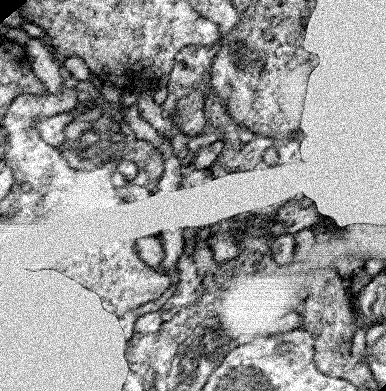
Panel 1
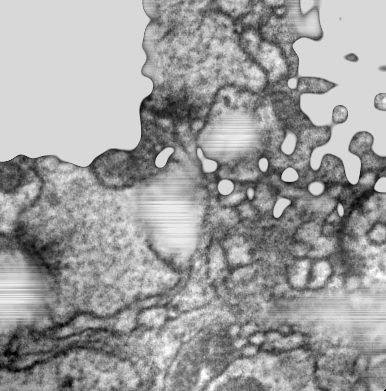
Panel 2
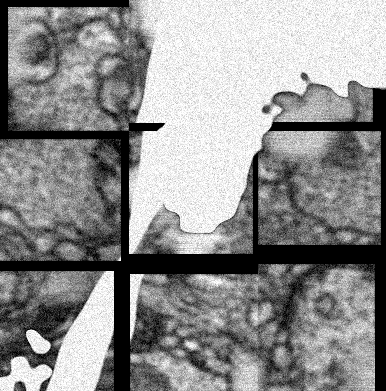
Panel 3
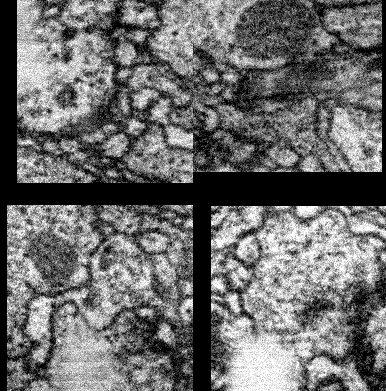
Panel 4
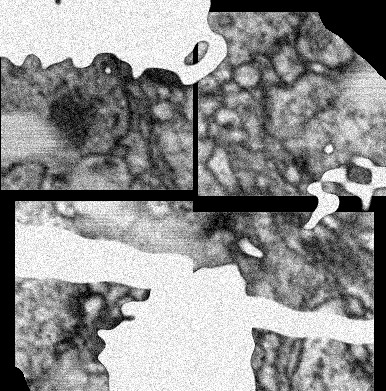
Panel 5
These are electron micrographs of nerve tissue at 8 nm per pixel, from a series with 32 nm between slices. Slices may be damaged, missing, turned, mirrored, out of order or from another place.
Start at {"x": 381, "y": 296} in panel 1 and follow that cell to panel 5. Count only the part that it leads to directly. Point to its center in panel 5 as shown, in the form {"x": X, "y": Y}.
{"x": 290, "y": 66}

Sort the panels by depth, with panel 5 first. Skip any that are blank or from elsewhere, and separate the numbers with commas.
5, 4, 3, 2, 1

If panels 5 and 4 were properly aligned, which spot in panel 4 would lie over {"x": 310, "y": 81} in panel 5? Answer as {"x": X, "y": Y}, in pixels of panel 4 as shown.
{"x": 170, "y": 8}

